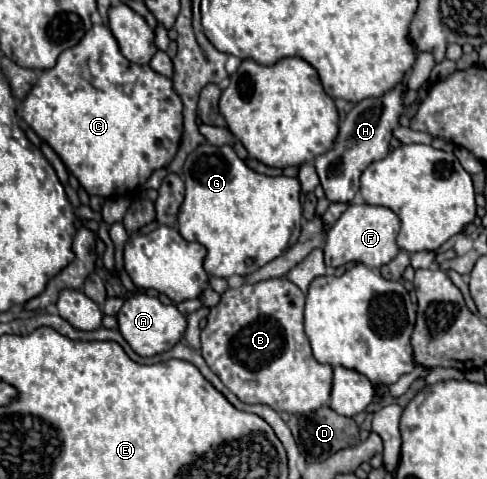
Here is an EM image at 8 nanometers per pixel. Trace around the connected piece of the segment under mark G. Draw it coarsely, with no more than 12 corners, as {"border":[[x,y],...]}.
{"border":[[232,146],[184,162],[184,240],[246,276],[300,234],[300,184]]}

